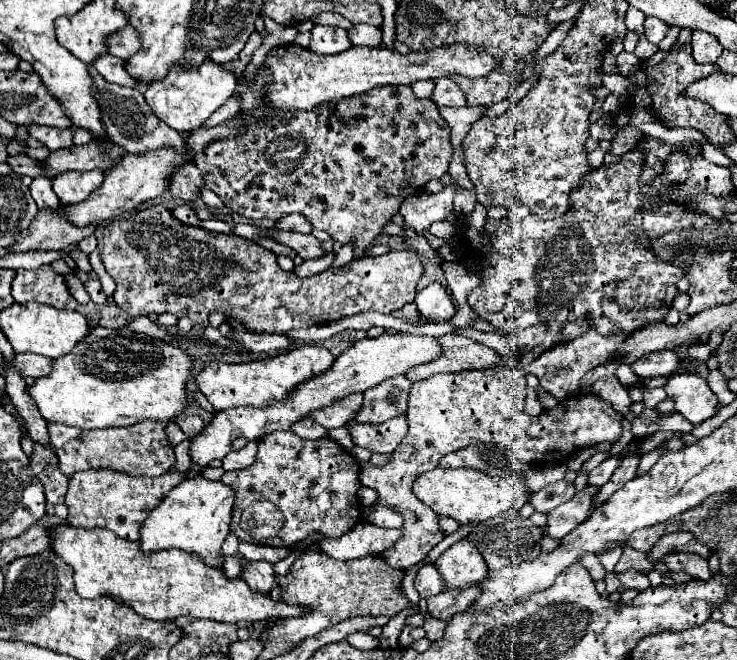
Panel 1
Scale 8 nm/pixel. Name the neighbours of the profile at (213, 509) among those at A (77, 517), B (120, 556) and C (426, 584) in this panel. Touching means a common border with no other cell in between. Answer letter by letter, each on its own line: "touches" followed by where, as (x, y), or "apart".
A: touches (155, 507)
B: touches (179, 550)
C: apart

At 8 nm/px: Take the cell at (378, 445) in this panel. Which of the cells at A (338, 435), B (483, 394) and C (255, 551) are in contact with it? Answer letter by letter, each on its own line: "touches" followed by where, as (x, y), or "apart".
A: touches (349, 436)
B: touches (404, 436)
C: apart

